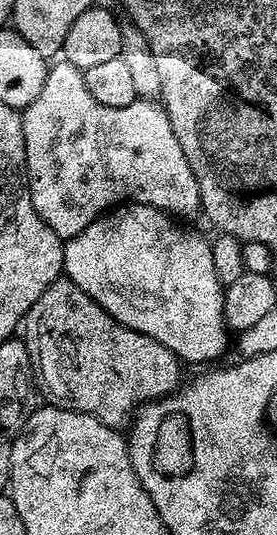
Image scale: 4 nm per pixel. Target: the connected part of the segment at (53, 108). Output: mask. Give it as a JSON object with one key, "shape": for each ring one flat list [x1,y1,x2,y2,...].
{"shape":[[62,60,56,62,56,66,54,63,48,69,45,85,42,86,40,94,37,95,37,100,33,100,33,104,29,104,26,110,22,111,25,156,27,157,27,187,31,193,33,208,41,216,41,220,45,220,45,224,49,228,53,228,53,232,57,232,59,238,66,240,76,238,85,228,89,228,89,224,93,224,93,220,98,218,100,214,118,207,120,203,152,206,179,220,187,220,183,218,191,218,195,213,198,215,201,210,199,185,189,168,189,160,185,160,185,152,181,148,181,144,177,144,177,136,173,136,173,124,169,124,169,116,162,105,152,104,147,100,137,100,125,108,105,108,105,104,97,104,97,100,93,100,93,96,89,96,89,90,85,88,82,70,78,70,73,64]]}

